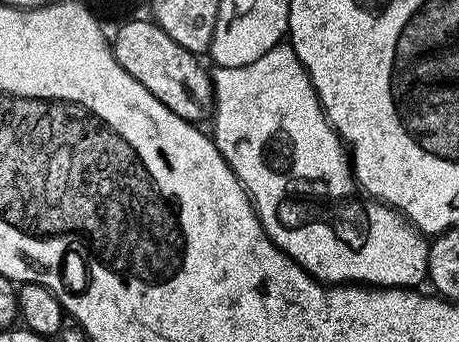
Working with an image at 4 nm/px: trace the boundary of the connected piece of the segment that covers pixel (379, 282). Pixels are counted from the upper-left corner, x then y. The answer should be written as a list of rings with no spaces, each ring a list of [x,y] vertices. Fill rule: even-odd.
[[[291,43],[275,44],[270,50],[266,50],[266,54],[262,54],[262,58],[254,58],[254,62],[250,62],[246,66],[217,67],[215,71],[211,73],[214,111],[210,117],[210,125],[212,124],[210,135],[216,141],[216,148],[224,155],[224,160],[230,166],[230,170],[234,170],[238,182],[242,182],[242,186],[247,190],[248,197],[252,199],[252,204],[256,208],[256,213],[266,230],[266,234],[291,260],[301,264],[314,279],[327,285],[359,282],[361,285],[374,288],[415,289],[420,286],[420,283],[425,283],[428,280],[428,249],[430,244],[425,233],[419,232],[414,225],[408,223],[402,212],[398,212],[386,204],[368,202],[365,208],[356,208],[356,200],[352,195],[357,195],[358,185],[352,175],[352,166],[346,145],[340,139],[340,135],[332,129],[328,119],[324,117],[318,94]]]

